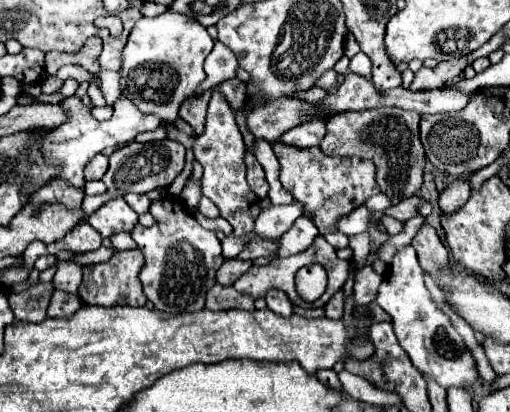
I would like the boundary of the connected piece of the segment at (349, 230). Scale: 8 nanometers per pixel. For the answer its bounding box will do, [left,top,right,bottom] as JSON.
[337,206,371,234]

